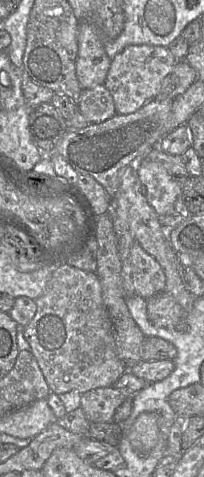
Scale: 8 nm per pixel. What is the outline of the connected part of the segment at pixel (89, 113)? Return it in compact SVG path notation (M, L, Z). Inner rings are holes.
M104 84L82 90L78 108L89 123L104 122L116 115L114 100Z

